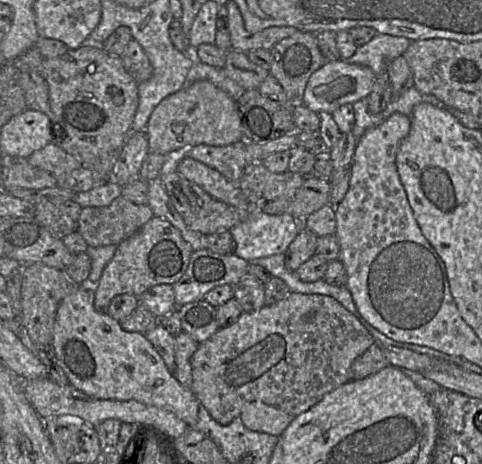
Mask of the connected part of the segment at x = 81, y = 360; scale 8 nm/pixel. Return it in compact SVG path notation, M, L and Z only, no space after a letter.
M88 280L83 284L79 284L79 288L73 294L63 299L57 309L55 323L53 327L52 356L54 357L55 362L64 372L67 379L69 380L70 385L73 386L75 389L84 392L85 394L94 398L111 399L111 400L119 400L119 401L135 400L146 405L155 406L158 408L168 410L174 413L178 418L183 420L190 428L195 428L195 425L198 420L198 411L199 411L200 403L197 400L194 393L192 392L192 390L182 386L178 382L178 380L166 367L162 357L155 350L151 342L145 337L144 334L139 332L127 332L122 329L119 321L113 319L107 313L100 313L95 310L94 290L95 290L95 285L89 285Z

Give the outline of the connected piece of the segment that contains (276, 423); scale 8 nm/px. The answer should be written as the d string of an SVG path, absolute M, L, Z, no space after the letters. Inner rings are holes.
M260 401L245 404L239 418L249 430L280 436L294 416Z

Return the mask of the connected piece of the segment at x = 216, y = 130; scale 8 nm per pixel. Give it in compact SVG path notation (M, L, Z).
M200 80L164 98L152 111L144 132L150 152L179 157L187 148L199 144L227 146L243 140L236 100L208 80Z

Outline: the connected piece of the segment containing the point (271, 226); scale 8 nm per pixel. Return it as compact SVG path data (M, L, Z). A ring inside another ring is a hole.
M251 209L248 218L229 229L236 242L234 254L248 262L284 254L302 228L301 221L289 212L271 215Z

